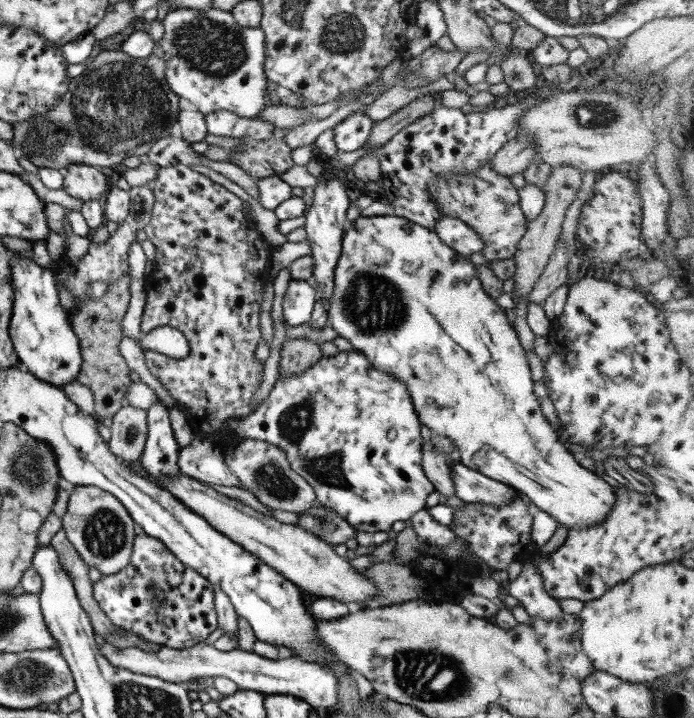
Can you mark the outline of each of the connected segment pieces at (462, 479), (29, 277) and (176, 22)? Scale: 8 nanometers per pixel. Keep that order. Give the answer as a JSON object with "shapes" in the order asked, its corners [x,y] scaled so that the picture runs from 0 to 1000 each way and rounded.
{"shapes":[[[[663,643],[650,652],[656,689],[670,701],[723,705],[736,701],[749,687],[744,680],[692,660]]],[[[20,355],[16,359],[16,397],[20,426],[12,464],[30,510],[59,531],[86,540],[110,531],[118,515],[118,487],[104,461],[104,436],[88,426],[78,379],[32,355]]],[[[251,11],[236,25],[235,35],[236,49],[225,60],[220,77],[236,82],[242,117],[258,136],[280,145],[294,159],[330,153],[362,166],[389,143],[379,96],[382,47],[375,36],[346,36],[327,14]]]]}

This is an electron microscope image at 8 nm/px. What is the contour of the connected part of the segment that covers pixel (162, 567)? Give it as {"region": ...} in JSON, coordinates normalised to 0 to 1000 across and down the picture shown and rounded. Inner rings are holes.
{"region":[[[200,740],[193,748],[187,783],[183,787],[170,799],[148,801],[140,811],[133,811],[138,838],[143,838],[150,855],[167,872],[179,875],[210,893],[249,904],[274,903],[295,893],[311,877],[314,866],[307,815],[294,802],[256,780],[232,752]],[[220,830],[228,834],[235,833],[235,836],[220,843]]]}

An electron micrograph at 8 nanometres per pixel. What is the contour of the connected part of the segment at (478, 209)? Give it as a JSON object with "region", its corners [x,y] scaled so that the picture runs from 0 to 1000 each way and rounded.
{"region":[[[709,221],[673,244],[657,238],[634,244],[615,263],[637,298],[671,309],[690,326],[697,338],[693,351],[697,359],[703,364],[739,359],[762,306],[749,287],[748,266],[731,245],[713,237]]]}

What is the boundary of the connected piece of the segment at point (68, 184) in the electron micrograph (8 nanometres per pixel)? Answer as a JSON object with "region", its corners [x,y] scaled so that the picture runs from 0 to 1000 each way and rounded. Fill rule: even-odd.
{"region":[[[118,227],[99,228],[92,234],[91,262],[101,273],[118,280],[143,279],[153,270],[160,249],[141,234]]]}

